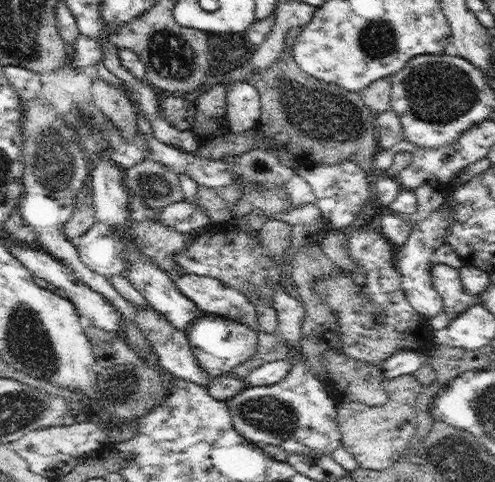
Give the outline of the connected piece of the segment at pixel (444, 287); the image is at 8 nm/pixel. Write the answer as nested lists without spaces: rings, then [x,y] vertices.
[[[434,264],[432,281],[433,287],[445,304],[442,314],[429,319],[433,330],[440,330],[448,326],[467,309],[477,305],[478,299],[466,293],[462,286],[458,269],[446,266],[446,264]]]

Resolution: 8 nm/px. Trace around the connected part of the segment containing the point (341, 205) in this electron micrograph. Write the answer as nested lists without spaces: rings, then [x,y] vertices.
[[[343,160],[334,166],[327,164],[299,165],[296,166],[296,173],[311,186],[315,194],[314,204],[320,209],[321,216],[333,231],[346,230],[350,227],[357,220],[365,200],[373,195],[374,175],[366,173],[357,165],[357,162],[351,160]]]

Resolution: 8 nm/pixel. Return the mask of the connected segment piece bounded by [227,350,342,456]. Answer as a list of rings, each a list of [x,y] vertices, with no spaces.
[[[289,350],[288,360],[290,360],[292,364],[292,370],[290,370],[288,376],[284,378],[284,380],[281,380],[270,387],[245,387],[243,391],[240,391],[236,396],[233,396],[227,401],[234,428],[236,428],[236,430],[238,430],[238,432],[242,434],[244,438],[251,440],[257,445],[274,445],[282,447],[284,450],[286,450],[286,452],[289,452],[289,454],[307,454],[307,456],[313,456],[313,454],[315,454],[315,456],[320,456],[321,454],[332,454],[336,448],[340,448],[342,442],[342,433],[339,424],[337,423],[337,407],[339,399],[337,399],[337,397],[333,397],[331,392],[322,384],[322,382],[320,382],[320,380],[318,380],[318,378],[316,378],[316,376],[310,372],[307,362],[305,363],[304,361],[301,361],[293,356],[295,356],[295,354]]]

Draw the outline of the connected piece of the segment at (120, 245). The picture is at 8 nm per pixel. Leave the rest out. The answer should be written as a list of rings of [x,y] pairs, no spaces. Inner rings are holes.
[[[96,223],[75,242],[82,263],[90,270],[105,276],[124,276],[128,273],[126,250],[122,233],[106,223]]]

